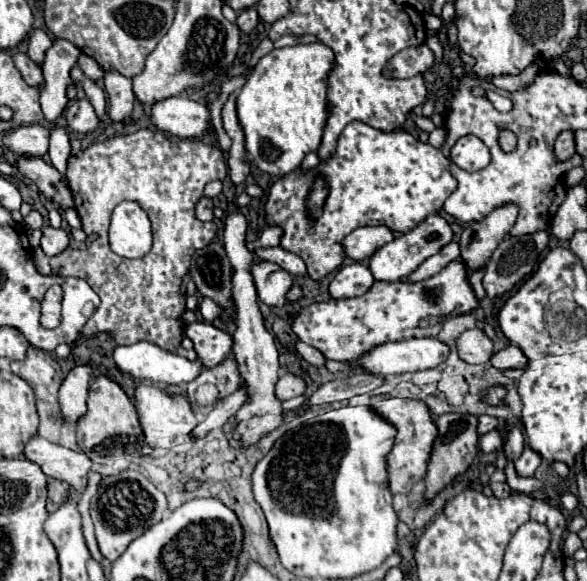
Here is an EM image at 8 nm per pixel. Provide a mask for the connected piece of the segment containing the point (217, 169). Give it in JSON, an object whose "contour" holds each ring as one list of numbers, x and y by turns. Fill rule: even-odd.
{"contour":[[150,129,98,141,80,155,68,159,66,177,74,207,78,209,86,231,96,235,96,239,86,251,68,249,54,257,48,257,42,247,36,247,32,249,32,259,42,275,80,277,100,295,100,313,94,313,88,319,82,335,104,331,110,333,118,345,150,341,186,359,196,357,180,345,184,335,180,315,186,309,180,285,188,275,194,251,206,247,216,235,214,223,202,223,196,217,196,201,202,197,208,181,222,181,226,173,226,161,218,147,206,145,200,139,178,139],[126,199,138,201,152,221,154,245,150,253,140,259,120,257,112,253,108,243,110,213]]}

